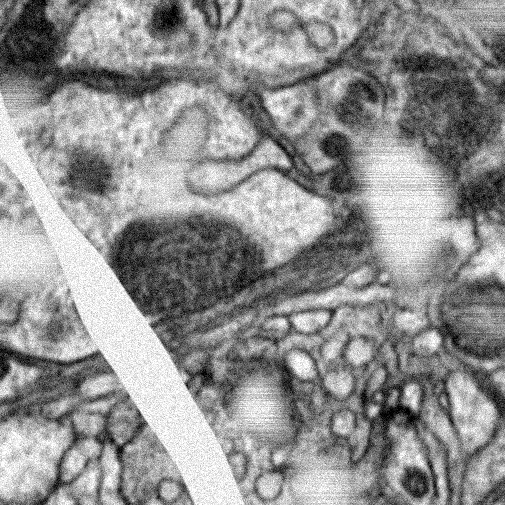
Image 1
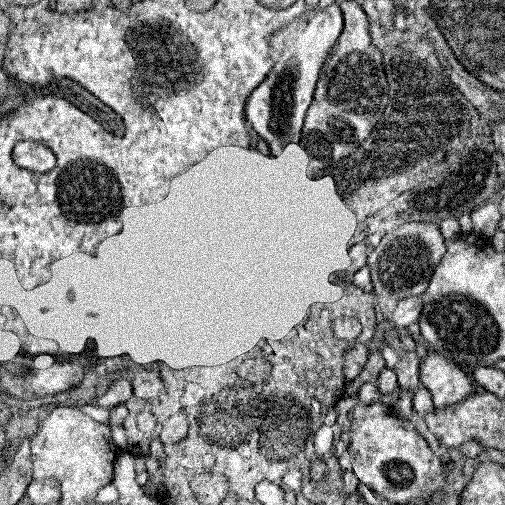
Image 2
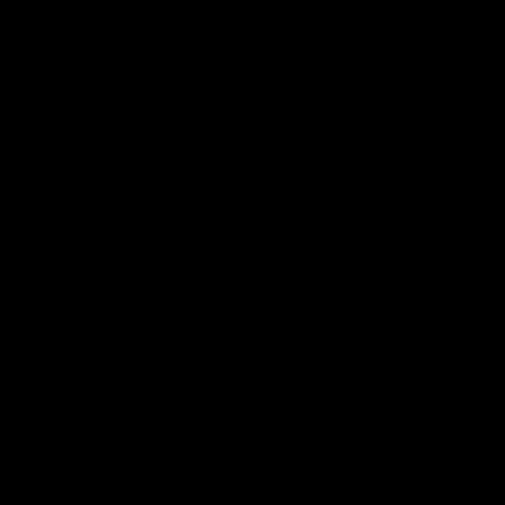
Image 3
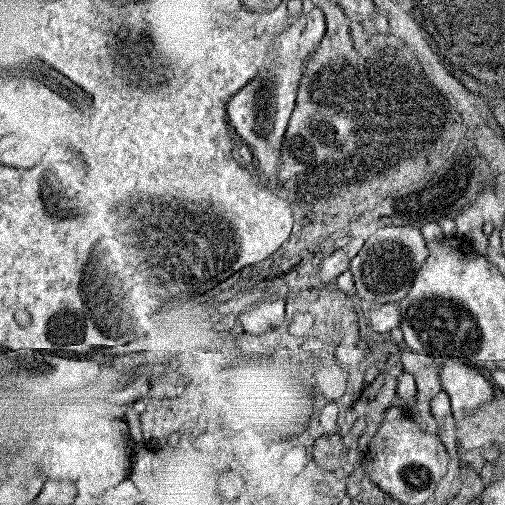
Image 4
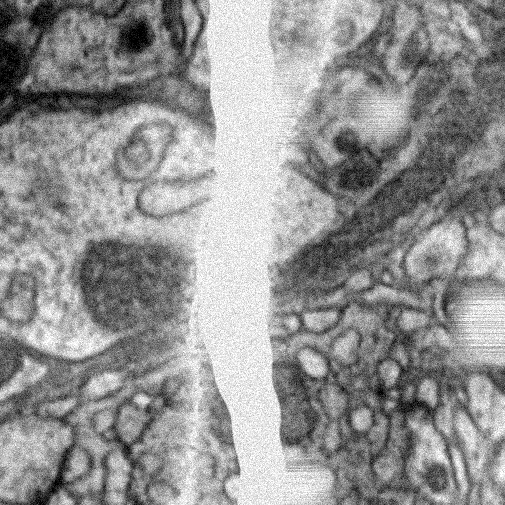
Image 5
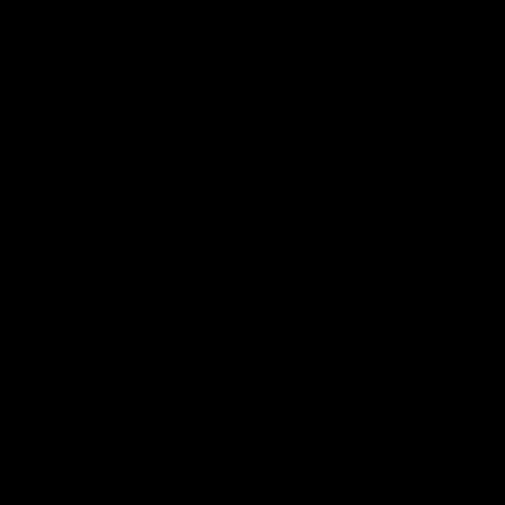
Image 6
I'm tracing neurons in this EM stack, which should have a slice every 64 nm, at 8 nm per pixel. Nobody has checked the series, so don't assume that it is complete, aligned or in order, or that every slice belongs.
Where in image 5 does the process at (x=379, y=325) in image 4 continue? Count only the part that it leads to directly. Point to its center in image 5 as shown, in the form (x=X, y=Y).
(x=409, y=321)

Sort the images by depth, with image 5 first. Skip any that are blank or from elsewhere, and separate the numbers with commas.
5, 1, 4, 2

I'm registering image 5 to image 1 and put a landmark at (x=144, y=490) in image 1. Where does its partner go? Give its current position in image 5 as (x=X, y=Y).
(x=157, y=489)

